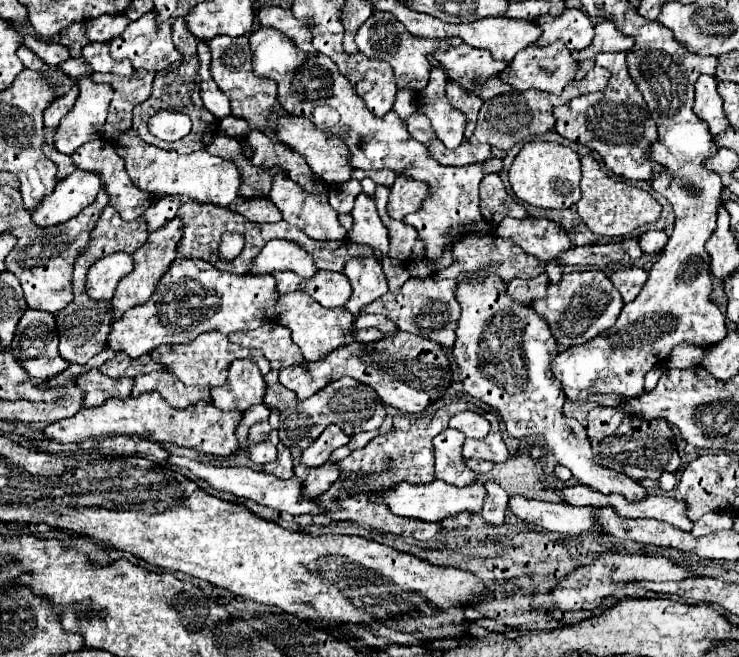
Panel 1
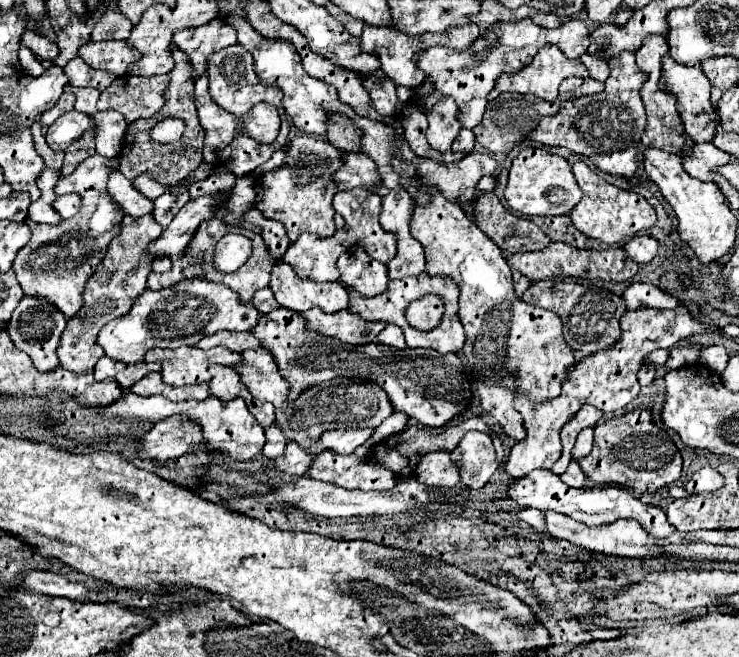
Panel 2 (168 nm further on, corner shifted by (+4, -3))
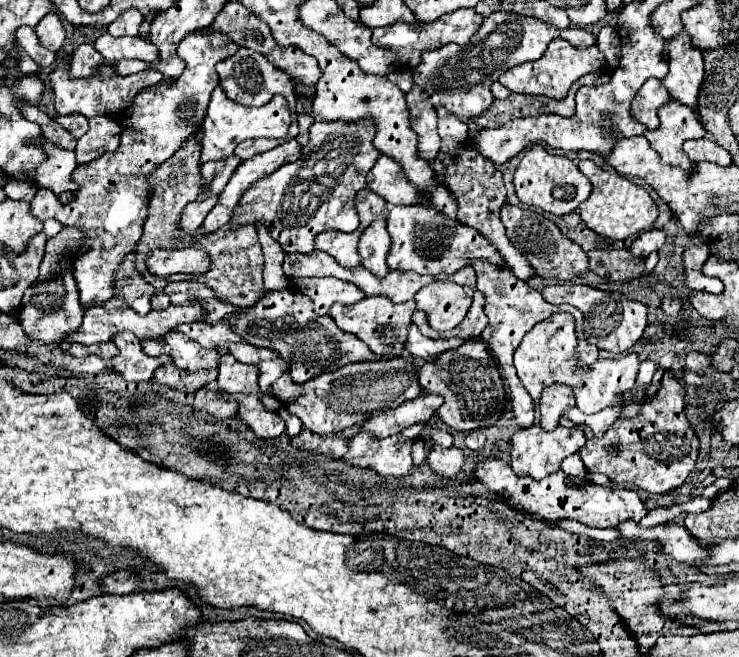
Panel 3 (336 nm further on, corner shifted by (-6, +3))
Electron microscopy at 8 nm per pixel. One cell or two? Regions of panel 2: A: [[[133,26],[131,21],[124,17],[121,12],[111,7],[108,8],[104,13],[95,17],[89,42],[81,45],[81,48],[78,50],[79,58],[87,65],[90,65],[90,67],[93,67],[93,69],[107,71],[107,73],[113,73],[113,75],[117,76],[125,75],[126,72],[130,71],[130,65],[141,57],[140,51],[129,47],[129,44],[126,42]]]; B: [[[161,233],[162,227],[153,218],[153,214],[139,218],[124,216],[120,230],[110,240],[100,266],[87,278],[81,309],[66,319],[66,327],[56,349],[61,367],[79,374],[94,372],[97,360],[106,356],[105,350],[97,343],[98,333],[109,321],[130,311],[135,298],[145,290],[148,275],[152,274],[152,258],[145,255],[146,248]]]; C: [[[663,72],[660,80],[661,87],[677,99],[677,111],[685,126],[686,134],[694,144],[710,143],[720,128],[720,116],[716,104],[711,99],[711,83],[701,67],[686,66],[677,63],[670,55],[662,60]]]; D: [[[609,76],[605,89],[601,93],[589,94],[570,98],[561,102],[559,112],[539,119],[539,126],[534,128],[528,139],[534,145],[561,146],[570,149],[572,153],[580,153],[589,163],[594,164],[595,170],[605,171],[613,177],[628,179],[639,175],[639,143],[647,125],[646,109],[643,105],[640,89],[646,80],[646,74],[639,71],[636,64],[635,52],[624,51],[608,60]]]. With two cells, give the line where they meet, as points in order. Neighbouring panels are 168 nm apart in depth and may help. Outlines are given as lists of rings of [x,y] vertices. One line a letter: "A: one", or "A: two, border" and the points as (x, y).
A: two, border (90, 40), (108, 39), (125, 40)
B: one
C: one
D: one

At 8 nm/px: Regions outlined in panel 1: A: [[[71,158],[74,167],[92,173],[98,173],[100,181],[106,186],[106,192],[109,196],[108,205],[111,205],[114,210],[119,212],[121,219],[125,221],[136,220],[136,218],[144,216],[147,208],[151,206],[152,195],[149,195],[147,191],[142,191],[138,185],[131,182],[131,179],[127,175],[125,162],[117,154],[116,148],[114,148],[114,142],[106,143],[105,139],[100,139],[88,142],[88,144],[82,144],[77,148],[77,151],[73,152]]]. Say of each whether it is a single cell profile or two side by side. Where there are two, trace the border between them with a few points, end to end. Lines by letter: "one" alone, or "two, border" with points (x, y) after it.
A: one

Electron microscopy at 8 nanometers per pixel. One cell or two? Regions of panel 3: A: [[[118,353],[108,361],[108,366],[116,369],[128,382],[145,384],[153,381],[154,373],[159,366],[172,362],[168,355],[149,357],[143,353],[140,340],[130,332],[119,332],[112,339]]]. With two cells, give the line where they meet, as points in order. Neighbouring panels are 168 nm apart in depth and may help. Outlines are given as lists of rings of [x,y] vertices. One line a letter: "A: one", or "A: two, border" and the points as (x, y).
A: one

